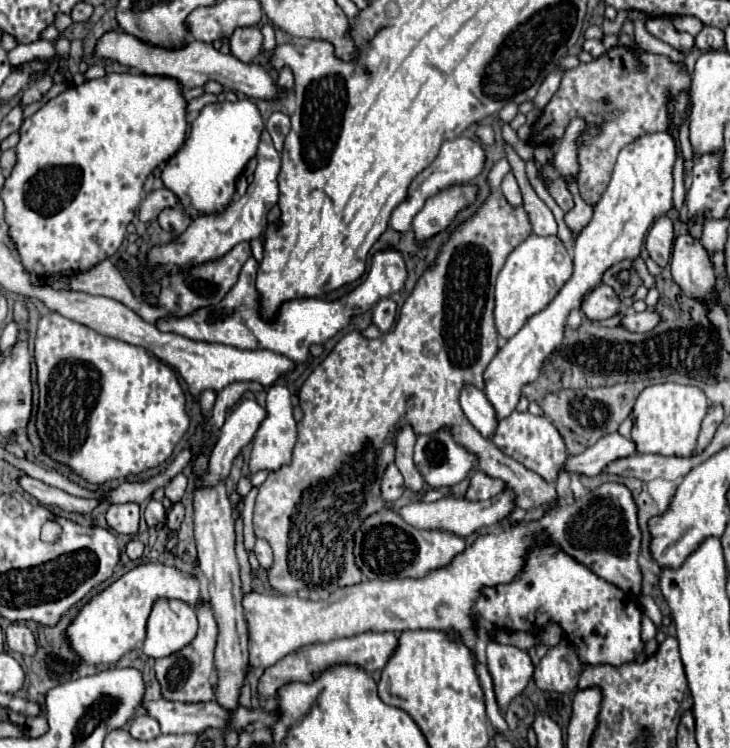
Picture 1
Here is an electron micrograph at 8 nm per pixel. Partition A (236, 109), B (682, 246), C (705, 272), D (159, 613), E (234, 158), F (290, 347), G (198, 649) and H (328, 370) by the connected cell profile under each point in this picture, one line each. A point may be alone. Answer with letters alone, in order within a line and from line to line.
A E
B C
D
F
G
H

